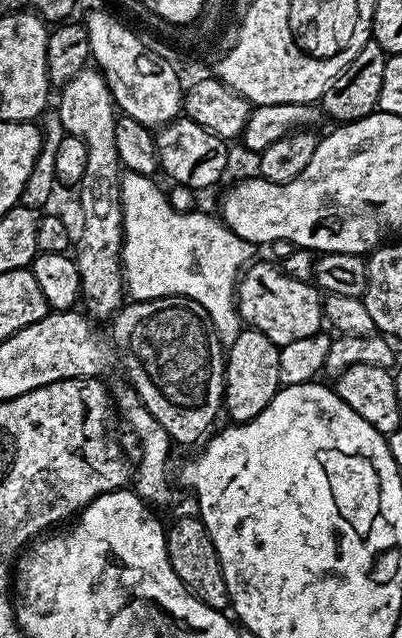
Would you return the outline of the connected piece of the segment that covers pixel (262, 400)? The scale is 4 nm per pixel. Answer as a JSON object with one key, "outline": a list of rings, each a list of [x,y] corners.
{"outline":[[[244,329],[232,341],[232,345],[225,352],[226,356],[226,384],[222,394],[224,415],[231,424],[247,423],[264,409],[276,397],[280,389],[280,353],[279,346],[273,343],[264,333],[253,329]]]}

